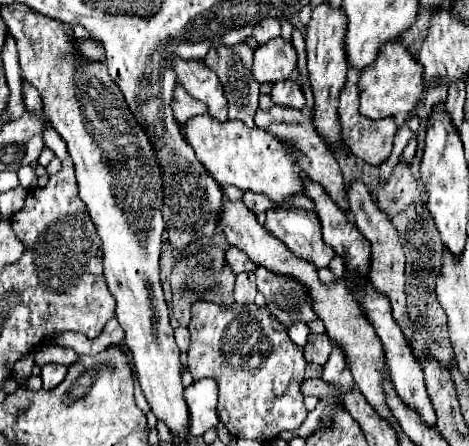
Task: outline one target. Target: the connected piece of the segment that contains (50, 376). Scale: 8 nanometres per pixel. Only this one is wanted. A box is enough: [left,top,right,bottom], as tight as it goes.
[42,364,68,388]

